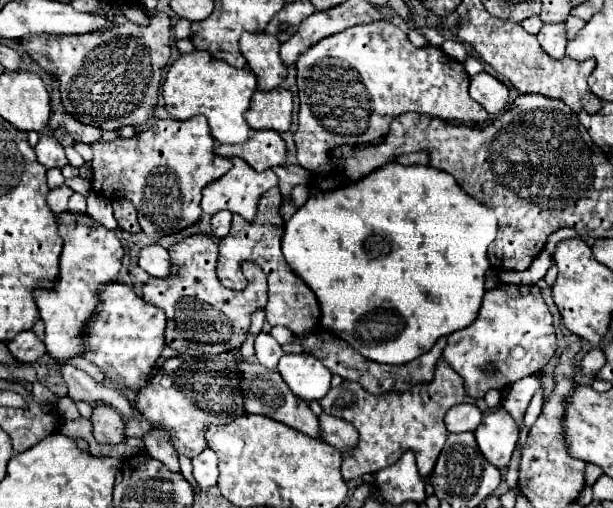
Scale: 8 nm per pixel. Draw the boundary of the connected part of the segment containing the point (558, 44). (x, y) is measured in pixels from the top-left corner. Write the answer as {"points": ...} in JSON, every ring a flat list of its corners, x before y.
{"points":[[544,24,540,28,540,32,536,34,536,38,538,38,542,50,546,54,550,54,552,58,560,60,560,58,566,56,566,44,568,44,568,40,566,40,566,28,564,28,564,24]]}

